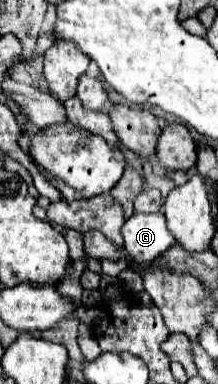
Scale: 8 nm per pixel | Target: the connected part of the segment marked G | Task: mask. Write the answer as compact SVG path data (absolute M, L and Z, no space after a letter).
M161 212L157 214L133 214L121 228L125 240L125 252L135 262L149 262L173 246L175 238L167 230L167 220Z

